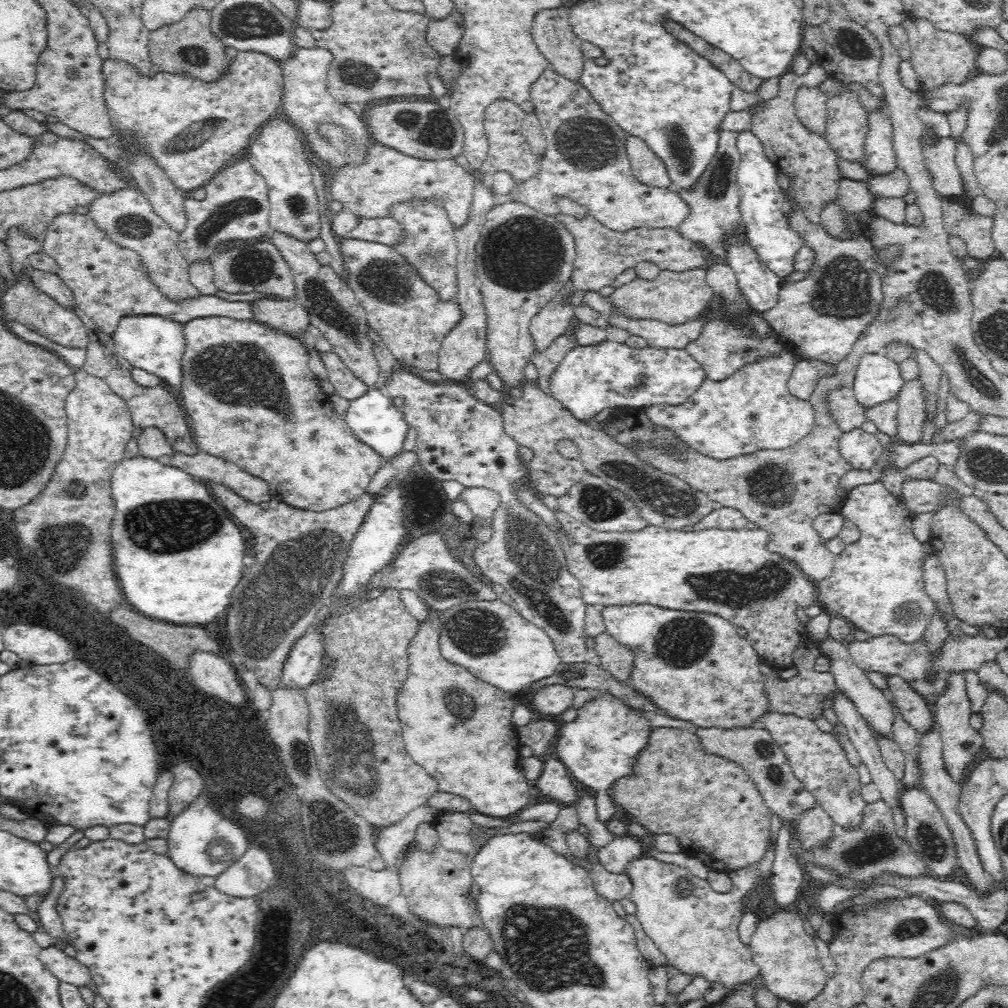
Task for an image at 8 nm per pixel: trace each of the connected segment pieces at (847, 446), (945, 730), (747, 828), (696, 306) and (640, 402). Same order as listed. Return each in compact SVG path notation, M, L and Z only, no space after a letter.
M860 427L842 431L838 439L840 455L848 460L853 468L860 470L868 470L874 466L881 446L874 434Z
M953 673L946 678L946 682L940 687L938 698L932 704L933 729L940 732L942 745L941 759L944 764L943 769L954 782L964 780L964 769L968 762L978 754L982 747L982 737L971 726L973 714L972 701L968 697L966 676L962 673Z
M652 728L648 734L648 746L642 748L632 762L632 774L618 777L608 792L613 802L616 802L631 820L656 835L676 836L689 856L698 858L712 871L727 873L750 870L750 874L758 874L754 866L758 866L758 862L772 847L772 812L760 796L759 790L755 788L747 772L734 761L704 750L694 730Z
M692 267L680 271L660 269L652 280L639 278L637 275L634 280L616 286L610 298L625 316L649 320L652 318L668 324L684 324L688 320L701 318L706 310L705 304L713 294L711 286L705 281L702 269Z
M610 339L597 345L577 345L569 350L549 376L548 393L570 412L575 420L593 425L594 416L606 408L623 412L627 409L637 411L650 405L677 405L685 401L704 379L703 369L693 364L688 352L682 348L654 347L648 344L642 348L630 348L621 344L618 339Z

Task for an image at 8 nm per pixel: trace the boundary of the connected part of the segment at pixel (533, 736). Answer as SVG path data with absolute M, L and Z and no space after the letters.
M531 720L516 728L520 745L528 746L532 754L542 756L553 742L557 741L559 727L548 720Z

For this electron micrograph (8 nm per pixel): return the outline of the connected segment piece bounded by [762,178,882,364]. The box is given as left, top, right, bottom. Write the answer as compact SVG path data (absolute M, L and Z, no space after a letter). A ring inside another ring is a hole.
M846 178L838 182L836 198L832 202L846 218L844 228L848 238L836 238L826 232L821 222L811 222L800 218L799 214L792 215L791 226L800 232L804 244L813 249L815 258L804 278L797 281L783 278L774 308L762 314L784 350L802 358L816 358L836 364L850 352L858 335L880 314L882 282L879 265L873 258L871 240L852 224L852 218L870 210L874 198L866 189L864 180ZM870 300L878 300L878 304Z

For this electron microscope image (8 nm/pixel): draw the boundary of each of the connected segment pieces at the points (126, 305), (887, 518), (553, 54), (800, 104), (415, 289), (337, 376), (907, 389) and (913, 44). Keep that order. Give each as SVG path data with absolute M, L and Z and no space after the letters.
M71 211L56 216L46 227L41 239L42 252L58 263L57 275L74 293L77 309L101 332L110 334L118 326L118 320L122 316L131 315L156 314L178 324L200 316L220 316L257 322L249 306L236 297L200 293L193 297L172 299L164 295L146 273L146 265L139 253L113 242L108 233L100 229L88 214L76 214Z
M881 482L854 486L838 510L847 521L852 521L858 527L859 537L856 542L841 547L828 575L813 580L817 603L831 614L842 616L855 628L870 634L892 633L901 641L922 639L921 634L927 624L926 616L934 606L934 601L923 590L921 558L926 551L924 543L920 542L913 531L913 521L919 513L904 506L902 499L888 491Z
M567 8L538 9L531 18L529 31L550 68L579 82L577 72L581 69L583 52L581 40L571 28Z
M802 85L797 88L793 98L796 116L820 136L822 129L819 122L822 122L823 94L819 85Z
M343 239L340 254L344 282L362 308L369 326L376 329L386 348L399 362L437 370L441 338L458 324L464 314L458 301L442 299L416 267L394 247L366 240Z
M320 352L320 358L328 370L328 380L334 386L336 394L347 400L354 398L356 395L363 393L365 384L358 380L347 368L336 360L336 355L332 352Z
M922 379L904 381L895 396L895 436L908 445L917 443L922 438L922 427L926 418L926 388Z
M909 15L902 25L907 31L910 49L908 61L917 74L919 93L930 92L946 84L960 84L977 73L975 58L978 49L960 34L934 28L928 20Z

